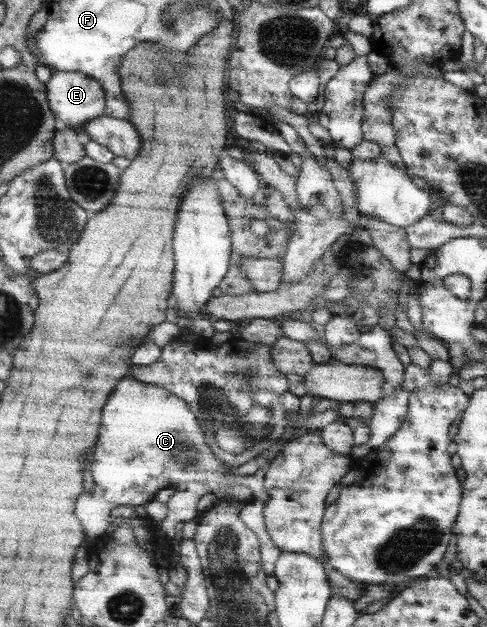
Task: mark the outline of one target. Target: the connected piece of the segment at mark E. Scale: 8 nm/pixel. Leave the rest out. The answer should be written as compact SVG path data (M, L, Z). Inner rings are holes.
M55 71L47 83L47 96L55 117L58 117L66 128L84 126L92 119L103 117L107 111L107 96L102 83L78 71Z

